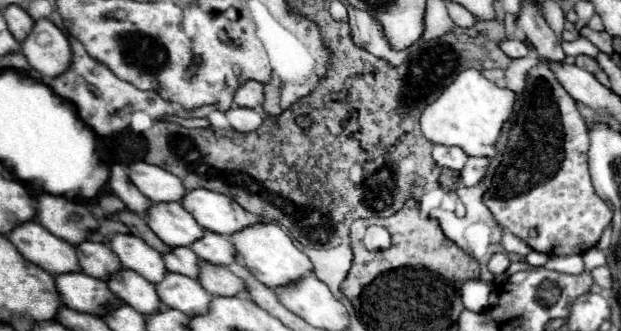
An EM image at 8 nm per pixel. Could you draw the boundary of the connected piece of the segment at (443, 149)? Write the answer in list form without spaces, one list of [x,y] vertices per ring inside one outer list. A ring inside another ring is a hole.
[[[434,146],[432,158],[438,166],[450,168],[450,170],[462,170],[464,162],[468,160],[466,152],[462,148],[456,148],[456,146]]]

